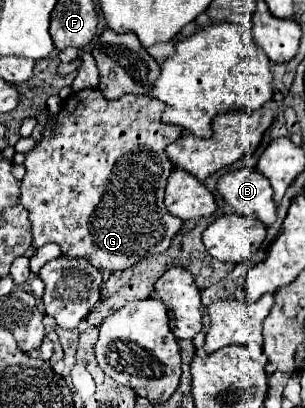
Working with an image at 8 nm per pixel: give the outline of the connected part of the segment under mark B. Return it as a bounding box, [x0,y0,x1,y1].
[217,167,277,225]

